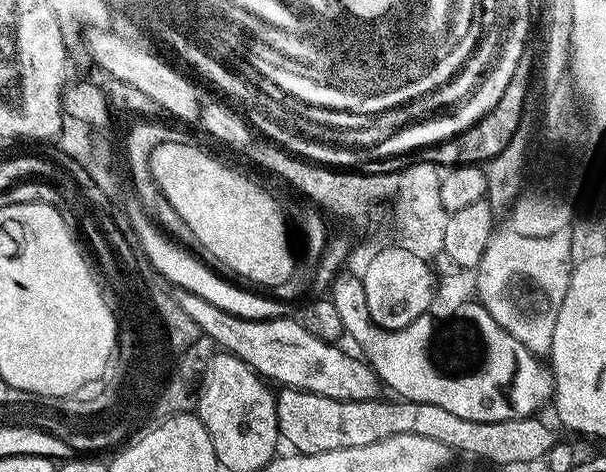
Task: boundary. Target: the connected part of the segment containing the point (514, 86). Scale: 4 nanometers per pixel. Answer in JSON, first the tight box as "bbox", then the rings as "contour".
{"bbox":[361,53,536,176],"contour":[[[529,53],[520,56],[520,64],[516,64],[516,68],[512,72],[512,80],[508,80],[508,88],[504,88],[500,100],[496,100],[496,104],[484,116],[480,116],[480,120],[476,120],[476,124],[472,124],[464,132],[460,132],[456,136],[446,138],[442,142],[437,142],[431,146],[421,146],[419,150],[414,150],[410,154],[397,154],[391,158],[377,158],[374,162],[361,163],[361,173],[368,176],[376,176],[377,174],[399,174],[402,170],[406,170],[409,166],[417,162],[426,162],[437,168],[453,168],[456,166],[482,166],[499,156],[500,152],[511,143],[512,136],[515,135],[517,128],[520,127],[520,120],[523,113],[528,109],[525,106],[525,100],[532,91],[530,85],[530,69],[535,69],[536,62],[530,59]]]}

